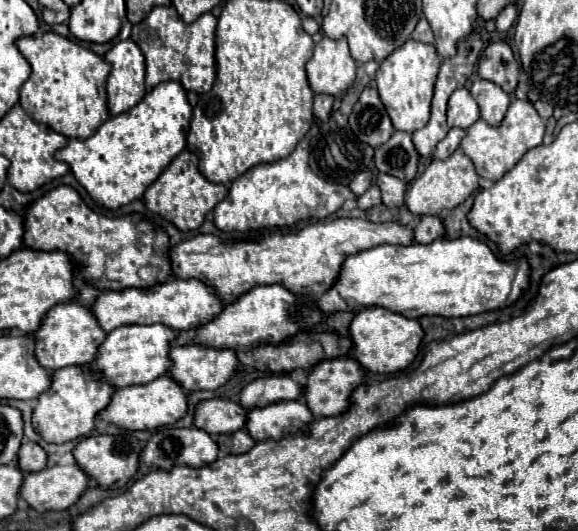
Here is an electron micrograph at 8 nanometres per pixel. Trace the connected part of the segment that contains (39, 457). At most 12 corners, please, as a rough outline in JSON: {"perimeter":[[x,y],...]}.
{"perimeter":[[22,442],[18,466],[24,474],[46,468],[46,452],[36,442]]}

